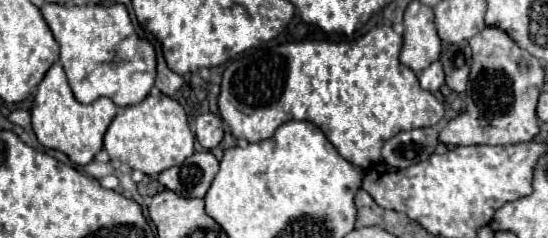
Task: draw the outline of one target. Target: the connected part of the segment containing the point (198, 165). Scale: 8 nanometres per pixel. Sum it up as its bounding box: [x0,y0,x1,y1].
[158,151,218,197]

